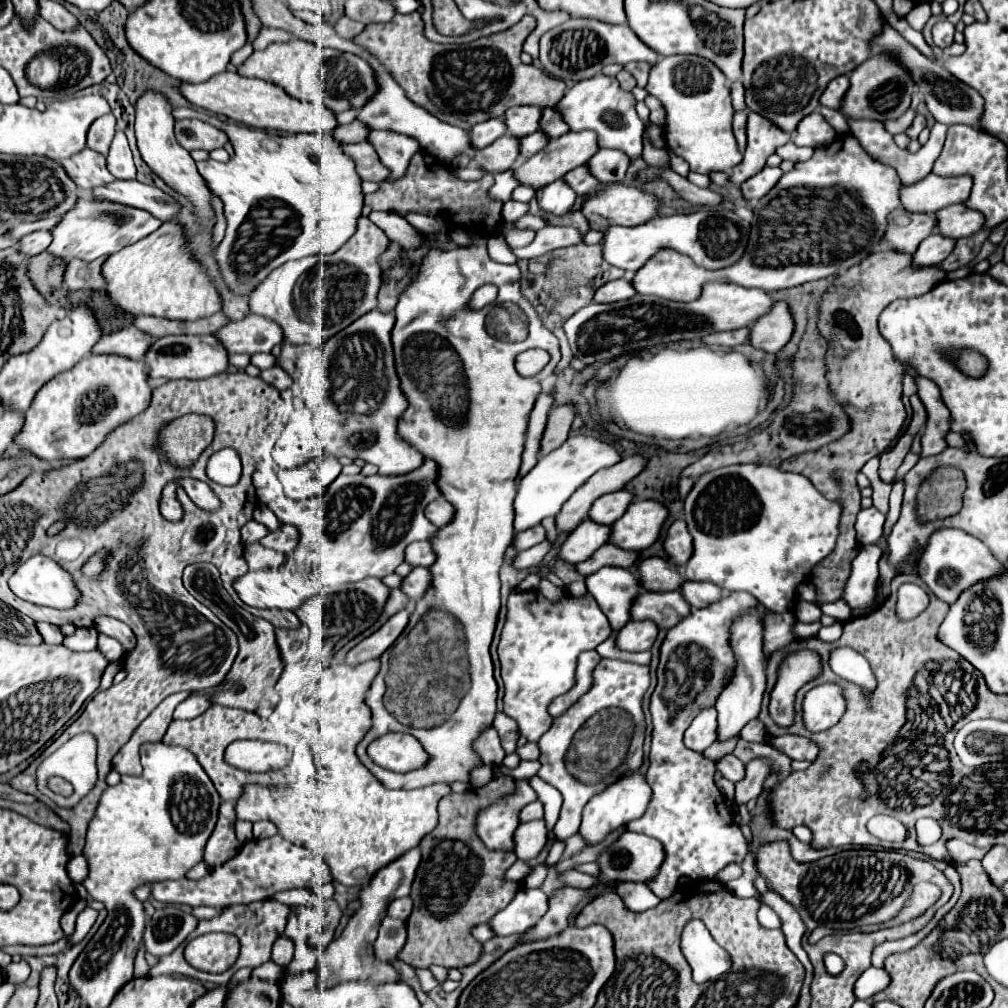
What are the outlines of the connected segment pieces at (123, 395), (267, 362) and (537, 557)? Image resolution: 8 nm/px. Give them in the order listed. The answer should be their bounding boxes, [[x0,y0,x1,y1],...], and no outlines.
[[13,354,151,462],[251,354,275,370],[513,540,551,570]]

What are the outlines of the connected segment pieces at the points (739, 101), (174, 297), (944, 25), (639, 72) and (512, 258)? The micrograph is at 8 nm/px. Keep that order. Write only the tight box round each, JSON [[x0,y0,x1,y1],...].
[[731,81,747,111],[103,222,221,320],[933,20,955,48],[623,62,651,88],[487,234,517,264]]

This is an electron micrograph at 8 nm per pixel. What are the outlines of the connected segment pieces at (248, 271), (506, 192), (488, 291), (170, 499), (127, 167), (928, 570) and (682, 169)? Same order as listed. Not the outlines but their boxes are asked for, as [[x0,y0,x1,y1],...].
[[173,108,363,296],[489,170,517,204],[469,284,497,308],[160,480,183,521],[107,130,137,180],[919,528,1003,604],[668,152,690,177]]

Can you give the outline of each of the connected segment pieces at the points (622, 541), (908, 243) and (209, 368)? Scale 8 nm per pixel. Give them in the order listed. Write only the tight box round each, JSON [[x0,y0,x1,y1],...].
[[609,500,667,550],[883,208,933,254],[143,336,229,380]]

